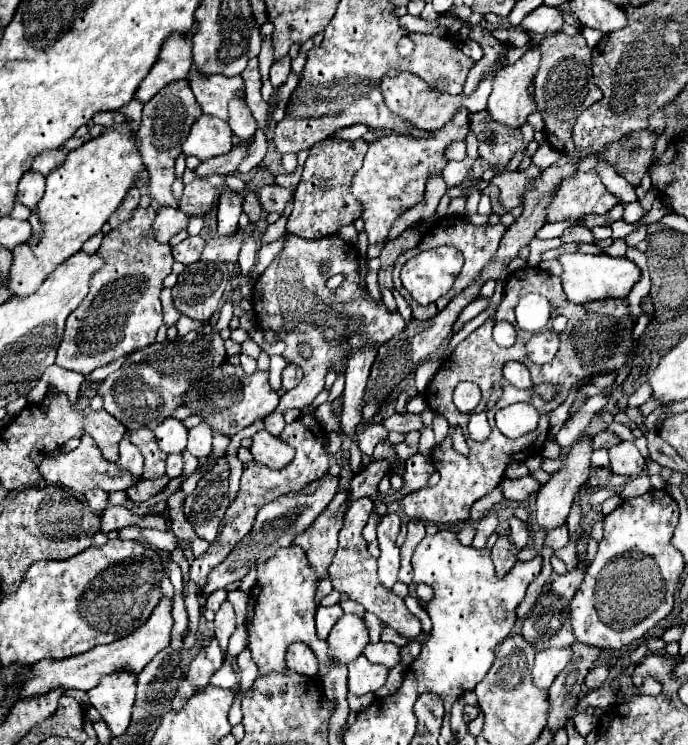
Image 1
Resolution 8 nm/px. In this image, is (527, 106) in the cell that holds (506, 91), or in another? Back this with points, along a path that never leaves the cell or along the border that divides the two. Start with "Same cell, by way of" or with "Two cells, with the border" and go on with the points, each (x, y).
Same cell, by way of (514, 104)

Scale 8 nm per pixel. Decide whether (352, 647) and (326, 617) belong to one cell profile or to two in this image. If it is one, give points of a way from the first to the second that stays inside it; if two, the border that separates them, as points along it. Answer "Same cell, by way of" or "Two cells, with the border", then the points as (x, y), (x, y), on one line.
Two cells, with the border (326, 641), (326, 638), (329, 636), (329, 633), (332, 631), (332, 628), (336, 625), (336, 622), (340, 620), (343, 614)

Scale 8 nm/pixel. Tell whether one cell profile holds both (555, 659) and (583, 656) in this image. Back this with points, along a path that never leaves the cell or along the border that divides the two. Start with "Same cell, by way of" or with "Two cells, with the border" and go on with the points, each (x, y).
Two cells, with the border (547, 691), (549, 691), (558, 674), (571, 662), (573, 658), (571, 647)

